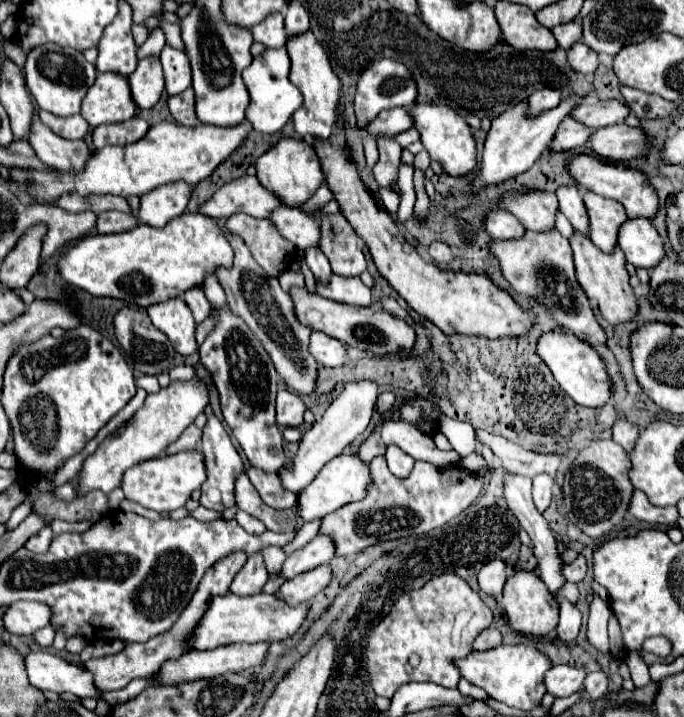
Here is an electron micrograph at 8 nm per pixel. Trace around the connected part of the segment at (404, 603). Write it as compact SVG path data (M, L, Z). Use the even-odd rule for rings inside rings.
M440 574L426 582L420 590L404 592L390 608L390 612L368 632L366 638L366 672L376 696L392 698L396 688L404 682L434 682L446 688L456 688L460 672L452 664L454 658L466 656L472 650L472 640L492 624L492 612L482 598L458 574Z

